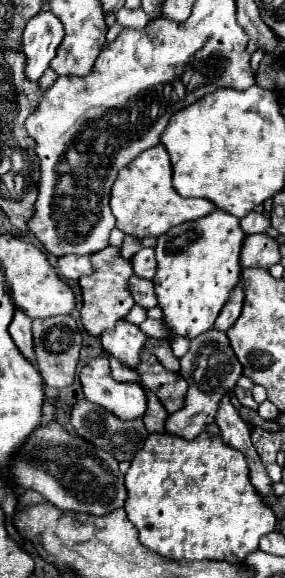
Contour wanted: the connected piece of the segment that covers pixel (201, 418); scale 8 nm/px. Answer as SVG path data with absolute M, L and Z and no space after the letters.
M207 330L195 338L191 338L191 346L189 352L181 358L181 368L179 368L179 376L183 376L189 384L187 388L187 400L185 406L175 412L169 414L167 418L167 432L181 436L185 440L197 438L209 424L215 422L215 412L219 408L219 402L223 400L223 396L227 392L231 392L237 384L237 380L241 378L241 364L235 358L235 352L229 346L229 338L225 332L219 330Z

